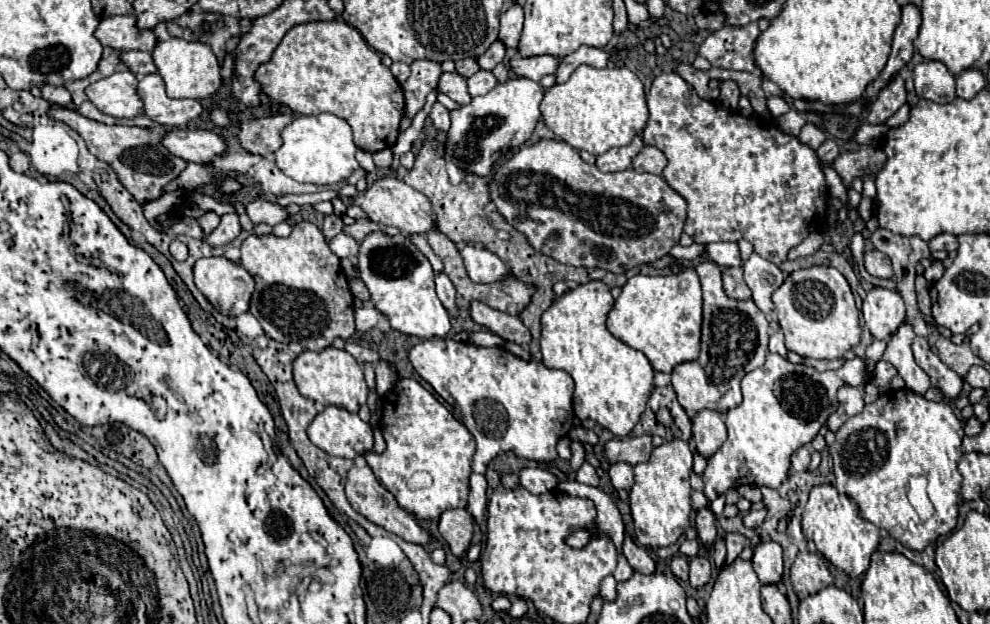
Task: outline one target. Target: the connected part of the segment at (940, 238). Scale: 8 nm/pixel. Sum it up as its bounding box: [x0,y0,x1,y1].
[928,233,958,251]

